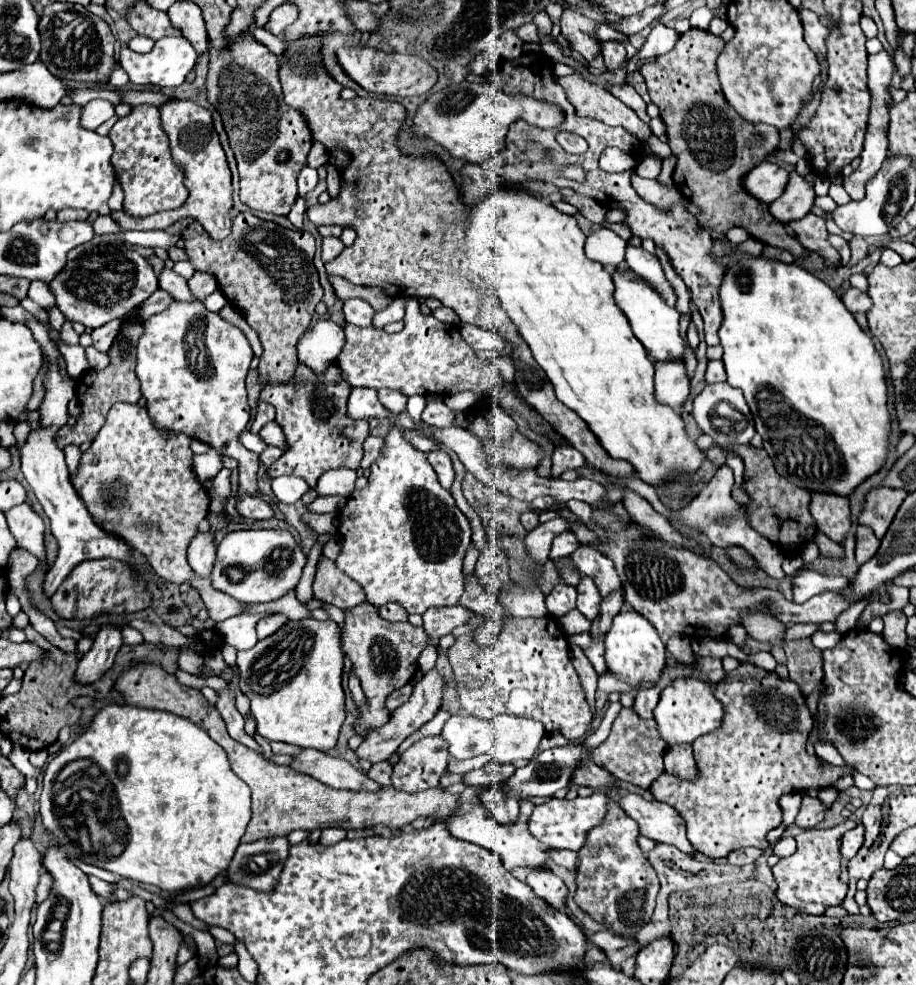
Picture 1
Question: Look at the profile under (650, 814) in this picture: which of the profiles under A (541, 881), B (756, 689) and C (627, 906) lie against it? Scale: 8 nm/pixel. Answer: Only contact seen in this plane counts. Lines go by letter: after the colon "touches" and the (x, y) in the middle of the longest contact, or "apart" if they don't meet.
A: apart
B: touches (682, 817)
C: touches (631, 818)

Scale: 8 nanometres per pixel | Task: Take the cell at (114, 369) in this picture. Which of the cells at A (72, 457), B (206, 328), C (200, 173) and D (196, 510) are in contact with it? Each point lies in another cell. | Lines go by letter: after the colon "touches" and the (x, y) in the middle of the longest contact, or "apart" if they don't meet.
A: touches (70, 444)
B: touches (135, 359)
C: apart
D: touches (108, 412)

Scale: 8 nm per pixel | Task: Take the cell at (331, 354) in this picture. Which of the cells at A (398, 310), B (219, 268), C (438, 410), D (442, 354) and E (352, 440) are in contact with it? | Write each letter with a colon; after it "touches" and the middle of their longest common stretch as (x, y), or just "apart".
A: apart
B: touches (296, 344)
C: apart
D: touches (344, 346)
E: touches (314, 372)

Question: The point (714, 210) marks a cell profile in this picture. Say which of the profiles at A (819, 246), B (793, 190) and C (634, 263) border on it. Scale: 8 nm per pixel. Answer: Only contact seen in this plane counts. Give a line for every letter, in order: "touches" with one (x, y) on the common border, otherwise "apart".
A: touches (802, 244)
B: touches (774, 217)
C: apart

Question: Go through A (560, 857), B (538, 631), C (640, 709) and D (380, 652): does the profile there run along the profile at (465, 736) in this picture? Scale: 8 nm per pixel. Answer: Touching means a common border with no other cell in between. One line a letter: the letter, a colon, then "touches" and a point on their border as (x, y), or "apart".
A: apart
B: touches (480, 717)
C: apart
D: apart

